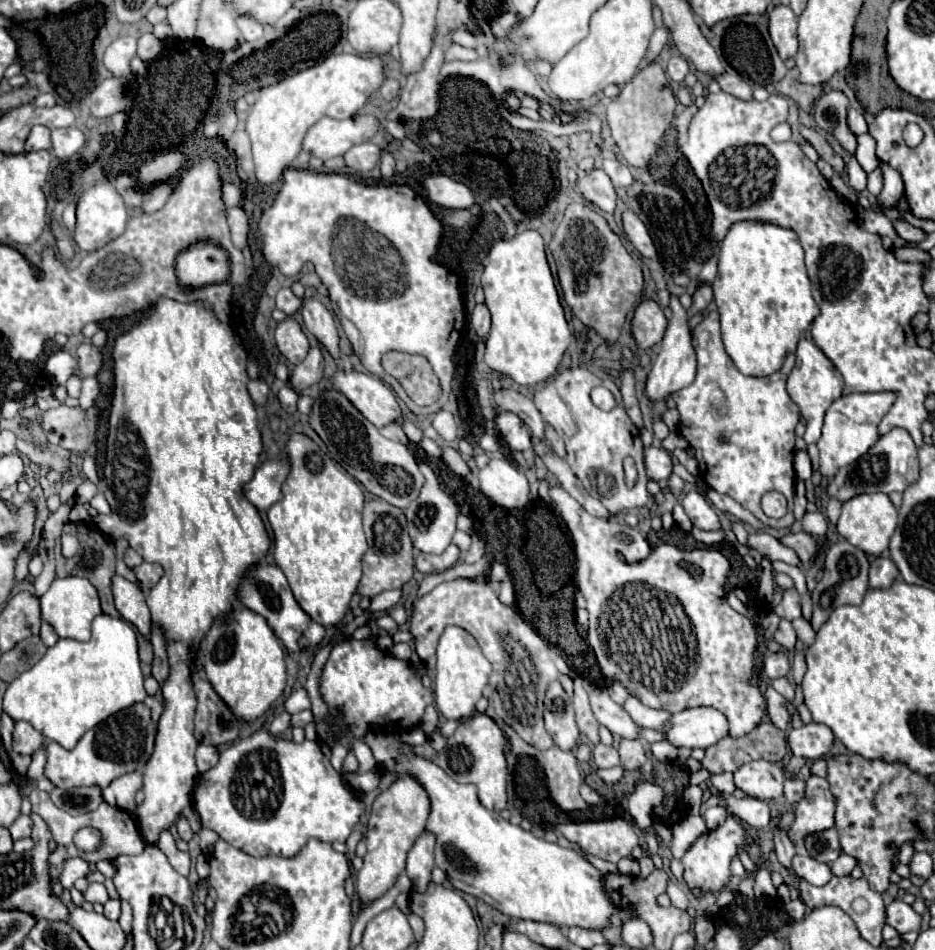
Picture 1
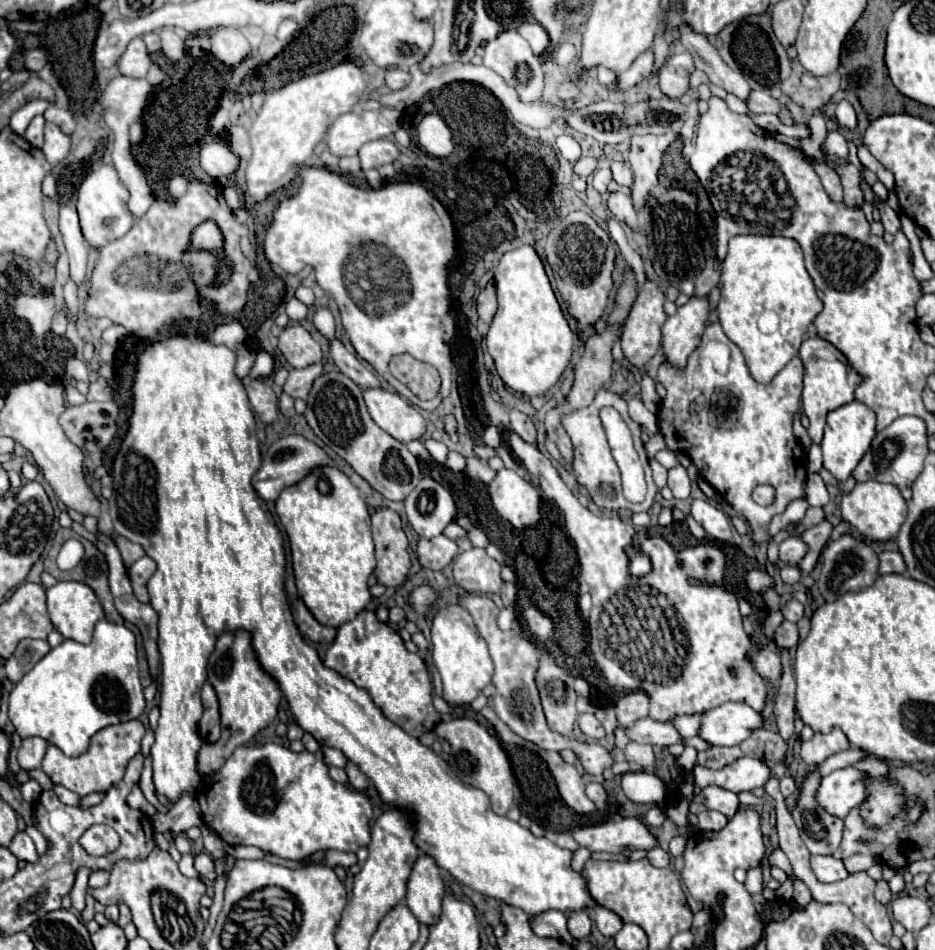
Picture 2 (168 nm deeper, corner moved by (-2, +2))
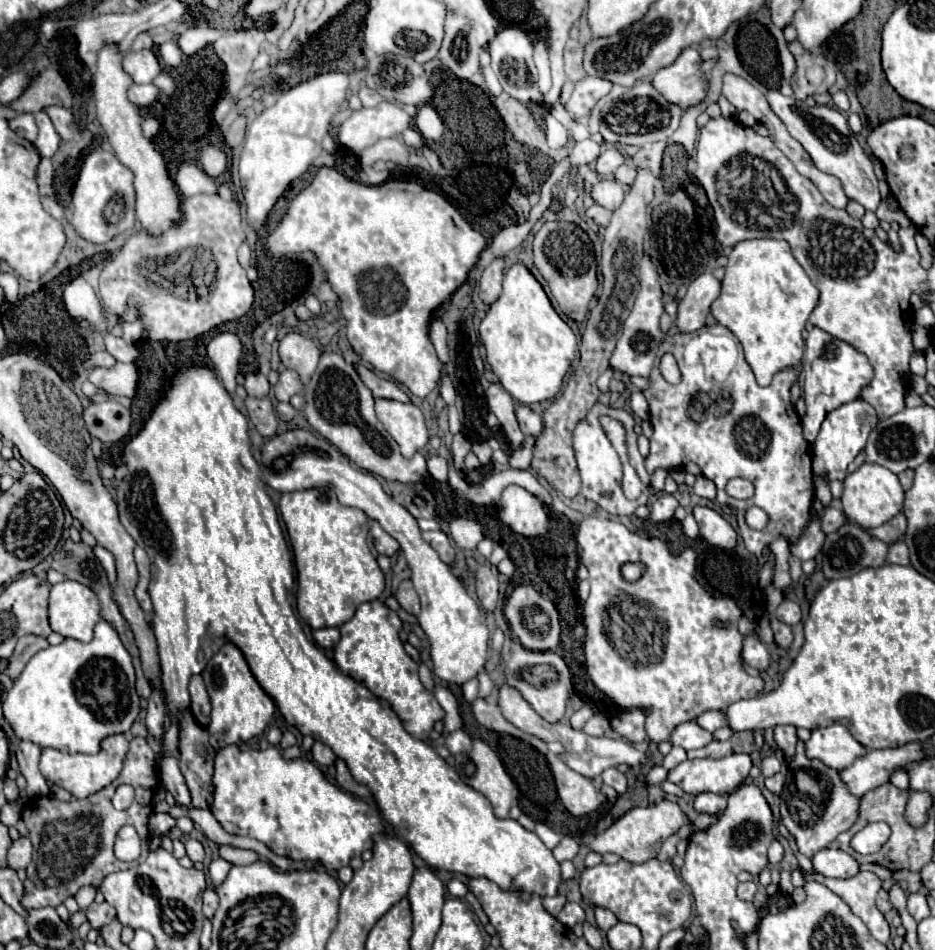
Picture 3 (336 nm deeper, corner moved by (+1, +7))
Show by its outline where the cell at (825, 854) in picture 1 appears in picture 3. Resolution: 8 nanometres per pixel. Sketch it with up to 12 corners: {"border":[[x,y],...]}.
{"border":[[788,764],[780,814],[798,850],[826,848],[856,822],[836,770]]}

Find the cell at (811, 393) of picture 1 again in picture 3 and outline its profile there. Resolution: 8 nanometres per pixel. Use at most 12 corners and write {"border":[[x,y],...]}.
{"border":[[820,328],[802,364],[804,438],[856,400],[874,372],[864,354]]}

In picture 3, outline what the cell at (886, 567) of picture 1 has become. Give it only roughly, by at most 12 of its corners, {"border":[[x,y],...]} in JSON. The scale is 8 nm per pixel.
{"border":[[904,542],[888,548],[886,564],[908,566],[908,548]]}

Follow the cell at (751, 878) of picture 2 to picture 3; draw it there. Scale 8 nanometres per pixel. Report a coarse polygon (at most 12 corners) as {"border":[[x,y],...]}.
{"border":[[756,882],[738,884],[738,896],[752,900],[756,894]]}

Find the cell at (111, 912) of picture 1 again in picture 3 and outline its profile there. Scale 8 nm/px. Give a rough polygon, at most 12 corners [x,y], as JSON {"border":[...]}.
{"border":[[106,904],[86,908],[92,928],[108,924],[116,910]]}

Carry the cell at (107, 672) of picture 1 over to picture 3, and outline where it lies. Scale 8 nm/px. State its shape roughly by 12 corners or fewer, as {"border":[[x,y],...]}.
{"border":[[100,620],[32,656],[4,718],[96,754],[140,712],[132,656]]}

